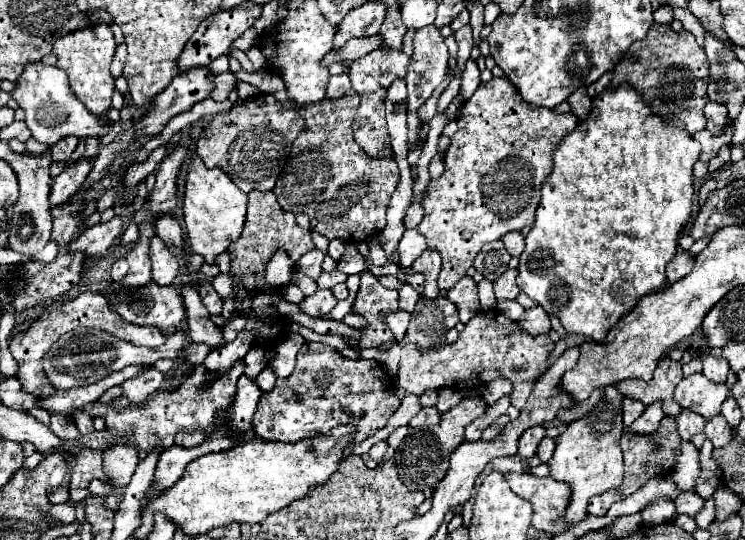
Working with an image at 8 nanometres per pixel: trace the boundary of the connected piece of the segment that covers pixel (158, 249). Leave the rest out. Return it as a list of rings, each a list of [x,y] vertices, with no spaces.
[[[157,235],[151,239],[149,257],[153,265],[153,281],[157,285],[171,285],[177,275],[179,263],[177,263],[177,257],[167,249],[167,245]]]

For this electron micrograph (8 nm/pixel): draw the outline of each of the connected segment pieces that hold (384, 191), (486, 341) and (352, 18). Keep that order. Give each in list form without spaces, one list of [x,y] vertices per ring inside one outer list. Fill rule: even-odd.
[[[355,91],[347,93],[341,99],[323,99],[313,105],[299,107],[301,115],[305,117],[305,129],[301,135],[293,141],[288,161],[289,165],[277,179],[277,185],[273,189],[277,203],[295,215],[307,213],[311,217],[313,231],[325,235],[327,239],[345,239],[347,243],[361,243],[375,237],[381,227],[385,227],[385,211],[391,199],[393,189],[399,181],[399,169],[393,157],[369,157],[353,139],[353,117],[359,107],[359,95]],[[333,129],[345,129],[345,145],[341,147],[339,139],[333,137]]]
[[[501,311],[477,313],[465,323],[465,329],[459,333],[455,343],[449,343],[435,351],[419,351],[415,345],[405,345],[401,351],[401,363],[397,373],[397,383],[409,393],[421,395],[427,389],[439,387],[483,387],[485,383],[507,377],[513,383],[513,405],[521,409],[535,385],[535,381],[547,369],[547,355],[553,351],[549,335],[533,337],[521,331],[519,323],[505,317]]]
[[[365,3],[343,19],[343,23],[337,27],[337,35],[333,39],[333,47],[339,49],[353,37],[371,37],[379,33],[379,27],[385,17],[383,3]]]

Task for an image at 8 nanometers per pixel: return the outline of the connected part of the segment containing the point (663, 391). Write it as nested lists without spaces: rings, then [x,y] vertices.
[[[663,357],[653,373],[651,381],[641,381],[641,379],[625,379],[617,385],[617,389],[629,397],[637,399],[645,405],[651,403],[663,403],[663,413],[669,417],[677,417],[681,413],[681,407],[673,401],[673,387],[683,379],[681,375],[681,363]]]

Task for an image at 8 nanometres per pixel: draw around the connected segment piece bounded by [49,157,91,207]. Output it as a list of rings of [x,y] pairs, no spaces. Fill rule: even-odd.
[[[83,157],[79,159],[73,167],[65,169],[61,175],[57,175],[53,179],[53,185],[51,185],[51,193],[49,193],[49,203],[51,207],[59,207],[59,205],[65,205],[83,185],[83,181],[87,179],[91,171],[91,163]]]

